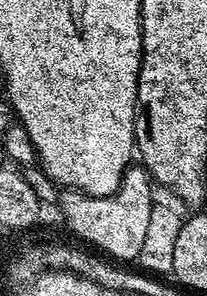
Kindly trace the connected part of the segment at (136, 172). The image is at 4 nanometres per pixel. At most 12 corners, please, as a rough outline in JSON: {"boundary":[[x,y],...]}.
{"boundary":[[129,167],[110,195],[65,188],[60,213],[85,246],[137,260],[154,182]]}

